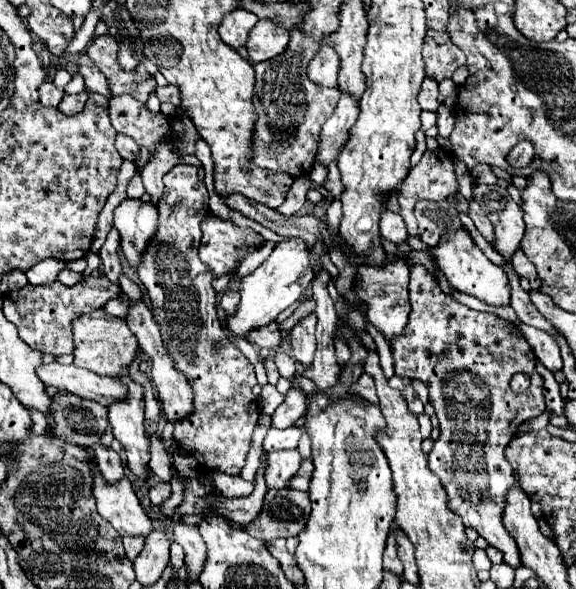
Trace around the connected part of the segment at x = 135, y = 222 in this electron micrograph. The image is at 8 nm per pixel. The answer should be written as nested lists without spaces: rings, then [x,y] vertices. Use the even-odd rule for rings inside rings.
[[[125,199],[115,209],[115,227],[121,233],[121,249],[133,269],[139,267],[143,253],[157,233],[159,209],[153,203]]]

